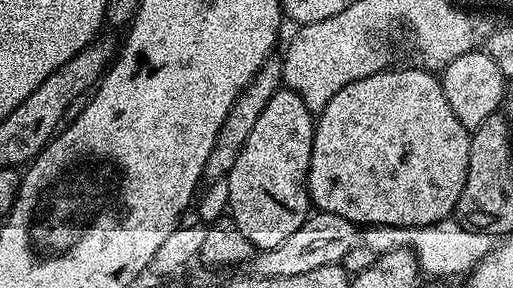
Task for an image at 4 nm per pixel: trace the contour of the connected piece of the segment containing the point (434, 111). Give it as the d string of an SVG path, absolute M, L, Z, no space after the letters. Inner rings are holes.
M393 67L358 78L358 82L342 86L318 113L312 134L308 194L319 211L342 214L357 226L381 224L402 229L421 228L455 213L462 186L466 186L472 138L450 110L439 79L423 67L415 67Z

